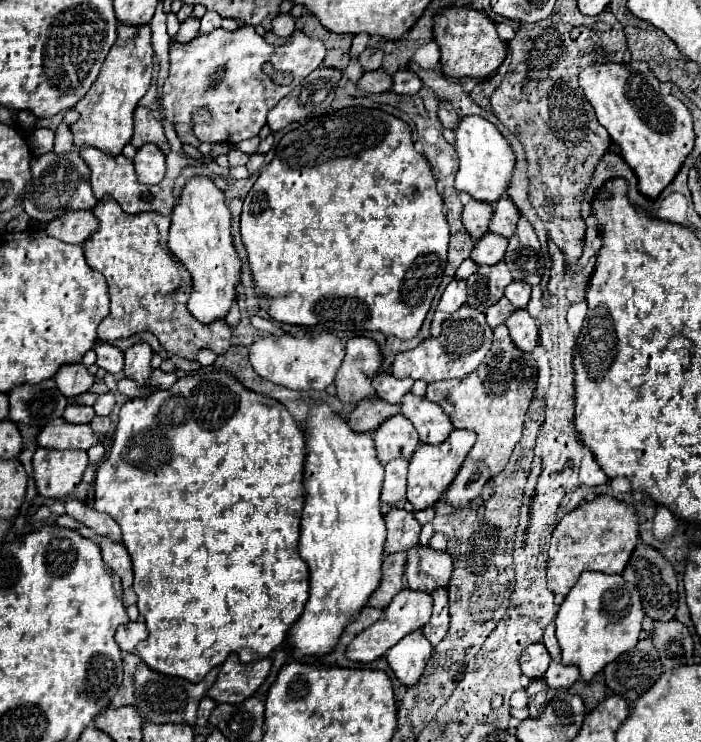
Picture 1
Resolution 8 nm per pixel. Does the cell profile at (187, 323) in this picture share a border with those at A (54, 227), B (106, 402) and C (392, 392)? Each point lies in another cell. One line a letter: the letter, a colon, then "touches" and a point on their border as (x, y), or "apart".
A: touches (97, 228)
B: apart
C: apart

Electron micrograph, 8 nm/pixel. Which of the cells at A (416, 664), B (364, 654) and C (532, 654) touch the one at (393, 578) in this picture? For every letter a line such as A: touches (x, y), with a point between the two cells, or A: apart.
A: apart
B: touches (393, 597)
C: apart

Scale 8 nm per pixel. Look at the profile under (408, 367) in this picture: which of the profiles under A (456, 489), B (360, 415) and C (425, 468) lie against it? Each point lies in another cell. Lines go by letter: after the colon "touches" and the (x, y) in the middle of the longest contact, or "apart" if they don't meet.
A: touches (472, 371)
B: apart
C: apart

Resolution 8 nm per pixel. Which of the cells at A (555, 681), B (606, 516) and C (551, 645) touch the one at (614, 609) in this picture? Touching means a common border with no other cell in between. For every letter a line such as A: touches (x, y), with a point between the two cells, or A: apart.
A: touches (573, 665)
B: touches (591, 570)
C: touches (557, 641)

